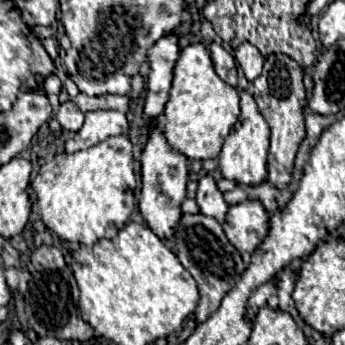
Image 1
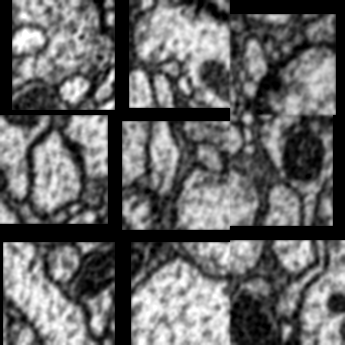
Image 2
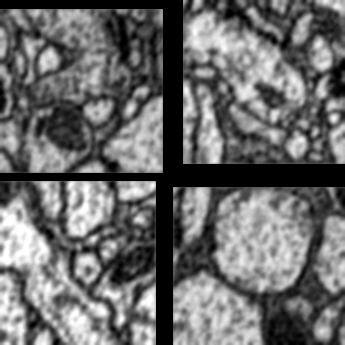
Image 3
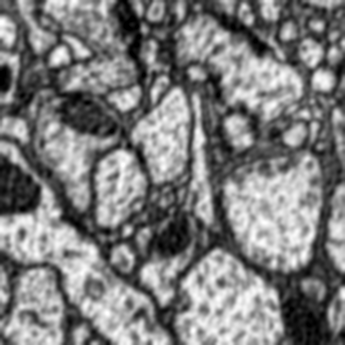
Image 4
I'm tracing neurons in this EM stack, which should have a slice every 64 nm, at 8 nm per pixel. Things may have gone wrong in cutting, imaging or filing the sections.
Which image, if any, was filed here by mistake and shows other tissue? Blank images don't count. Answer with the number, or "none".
none

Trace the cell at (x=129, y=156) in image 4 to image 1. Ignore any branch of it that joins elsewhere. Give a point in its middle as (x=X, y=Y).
(x=243, y=156)

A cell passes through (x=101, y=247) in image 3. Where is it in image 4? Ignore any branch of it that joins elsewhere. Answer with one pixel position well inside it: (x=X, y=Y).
(x=144, y=235)

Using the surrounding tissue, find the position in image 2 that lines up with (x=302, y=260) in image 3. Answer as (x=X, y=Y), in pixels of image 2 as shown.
(x=261, y=246)

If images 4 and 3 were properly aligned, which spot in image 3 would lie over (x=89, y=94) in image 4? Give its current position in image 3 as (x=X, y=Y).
(x=68, y=108)

